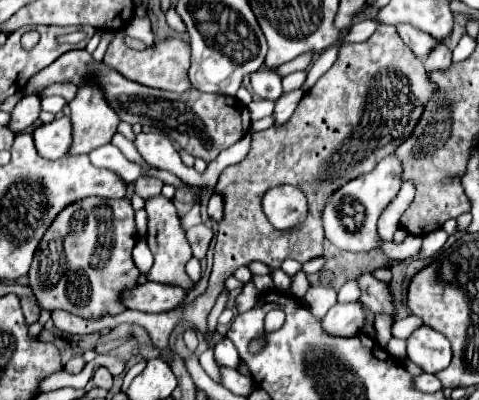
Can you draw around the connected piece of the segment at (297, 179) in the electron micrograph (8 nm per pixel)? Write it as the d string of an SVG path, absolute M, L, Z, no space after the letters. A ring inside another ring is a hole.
M381 25L363 43L343 43L333 67L319 77L313 89L307 91L291 119L285 125L253 133L247 161L231 165L231 169L221 173L219 195L225 199L225 215L219 221L213 271L205 293L201 293L193 303L167 313L143 313L127 309L123 315L119 313L99 321L83 321L73 313L57 309L51 315L55 327L59 331L83 335L101 329L113 329L121 323L135 323L147 329L153 343L165 357L171 357L173 351L167 347L171 331L179 325L179 321L189 321L193 327L201 327L201 333L205 333L207 315L215 305L219 289L237 267L249 265L251 261L261 261L271 269L279 269L285 259L297 259L299 263L305 263L323 255L321 209L327 195L339 189L343 181L359 177L359 173L369 173L383 157L395 153L395 149L407 137L411 137L429 99L437 91L439 87L429 79L423 61L417 59L411 49L407 49L397 33L397 27ZM271 183L289 183L305 193L309 201L309 215L303 225L287 230L277 230L271 226L261 205L261 195L271 189Z

